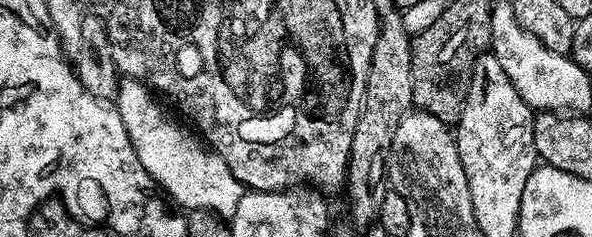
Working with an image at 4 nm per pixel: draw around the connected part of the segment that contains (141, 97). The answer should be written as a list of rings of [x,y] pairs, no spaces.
[[[122,77],[115,99],[115,109],[120,125],[125,125],[125,134],[137,153],[134,154],[135,160],[141,165],[142,171],[148,177],[150,174],[162,186],[160,189],[178,207],[185,206],[186,211],[211,210],[222,216],[232,215],[233,209],[247,192],[246,187],[242,186],[239,180],[235,180],[231,168],[227,168],[224,160],[200,137],[192,133],[189,135],[179,123],[172,122],[161,111],[156,100],[158,101],[154,91],[144,82]]]

